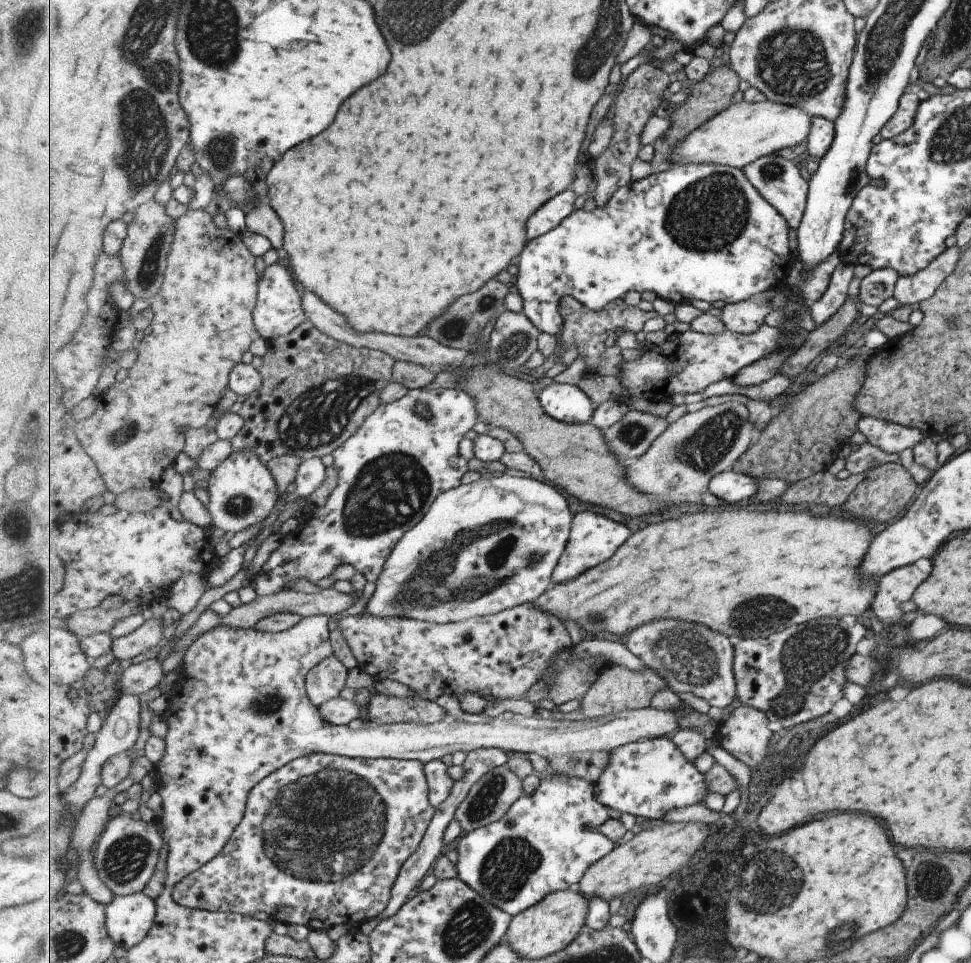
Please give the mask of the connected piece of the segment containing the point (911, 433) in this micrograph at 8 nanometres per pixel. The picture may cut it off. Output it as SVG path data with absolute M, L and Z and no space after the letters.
M861 417L858 421L858 432L865 436L867 443L879 448L884 453L899 454L903 450L909 451L923 434L914 427L899 426L898 423L880 422L872 417Z

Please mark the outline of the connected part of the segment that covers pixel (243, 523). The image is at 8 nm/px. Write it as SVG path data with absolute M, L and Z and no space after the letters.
M234 450L233 454L215 471L211 471L208 481L208 512L213 528L223 530L233 536L249 526L257 526L269 518L275 510L280 491L270 468L259 460L255 450Z

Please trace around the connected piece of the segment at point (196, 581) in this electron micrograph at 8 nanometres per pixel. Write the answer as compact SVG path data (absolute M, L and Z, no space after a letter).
M199 574L180 579L170 591L169 607L176 609L181 615L193 612L207 591L205 587L206 582Z

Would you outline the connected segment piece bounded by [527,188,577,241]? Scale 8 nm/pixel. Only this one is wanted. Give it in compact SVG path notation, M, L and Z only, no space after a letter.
M569 188L547 202L547 205L543 206L543 210L537 210L537 214L531 218L531 222L527 222L529 241L558 228L565 218L576 211L575 200L577 200L577 194Z

